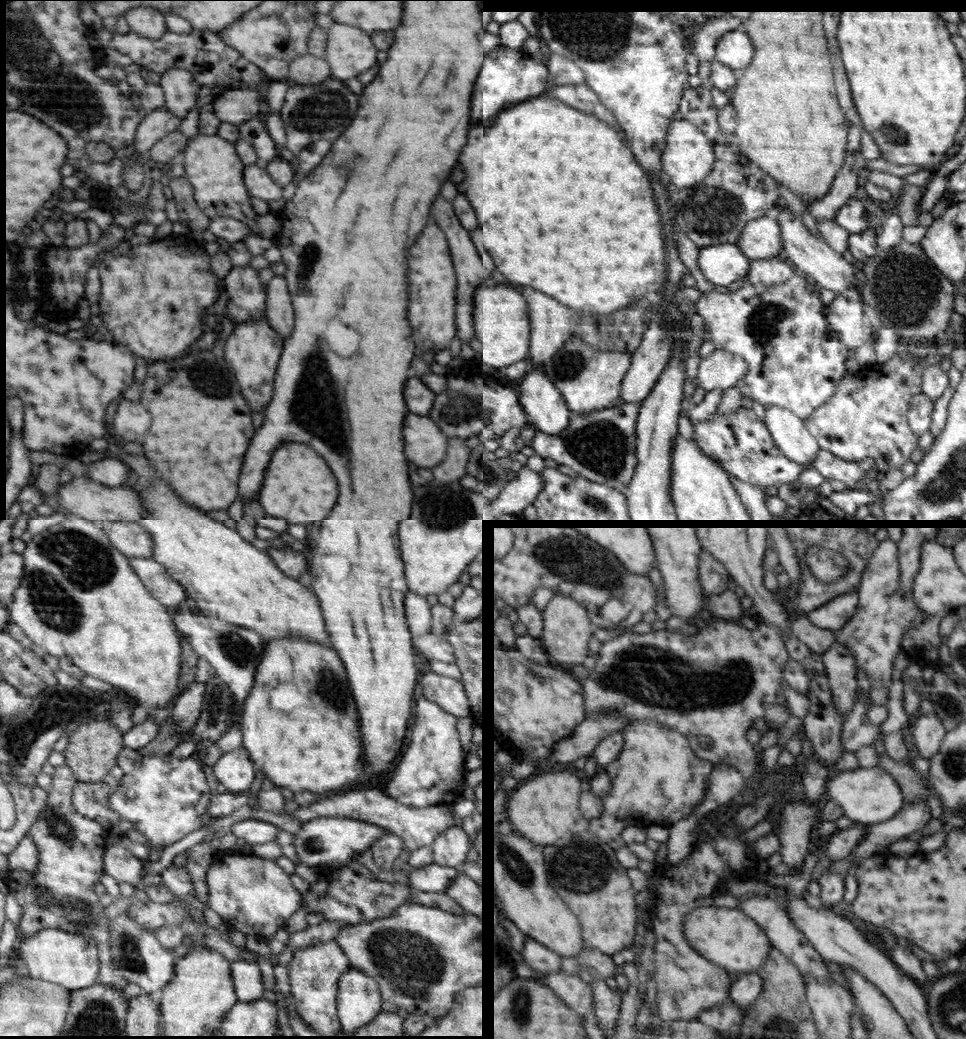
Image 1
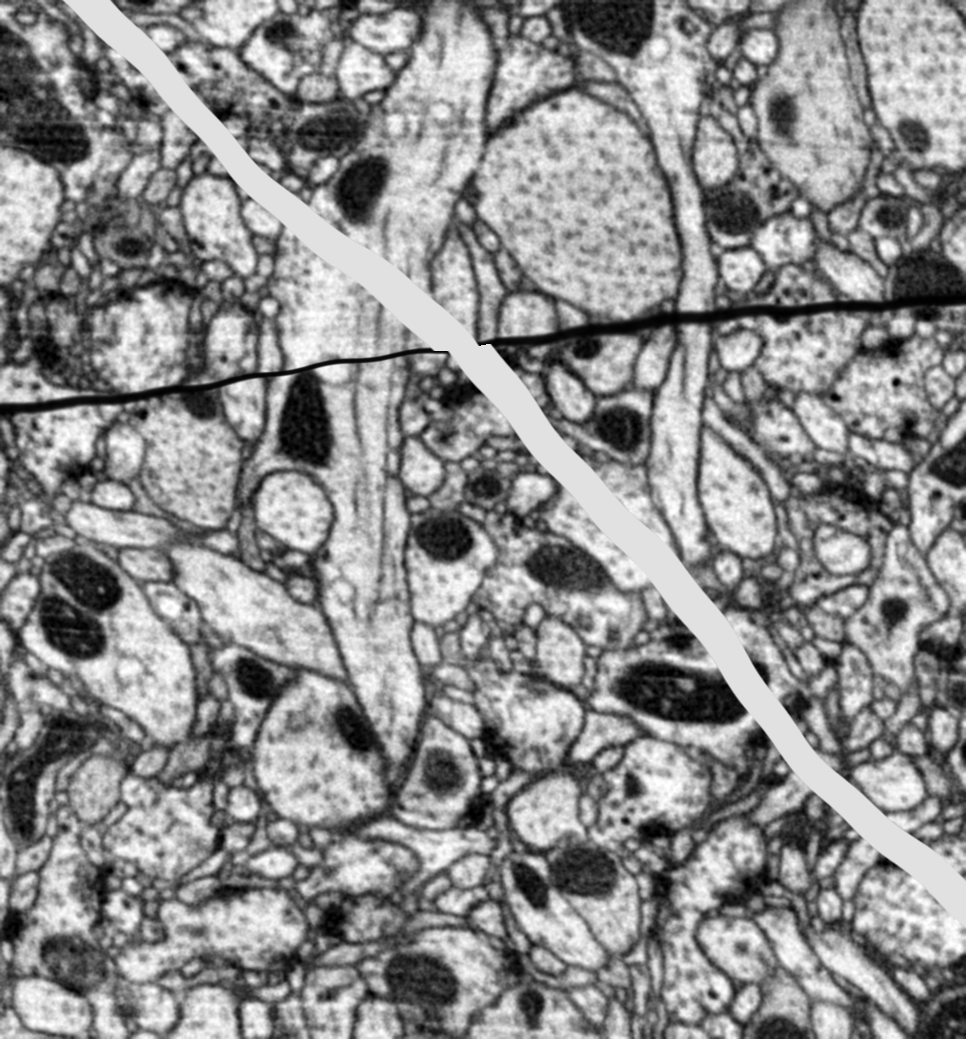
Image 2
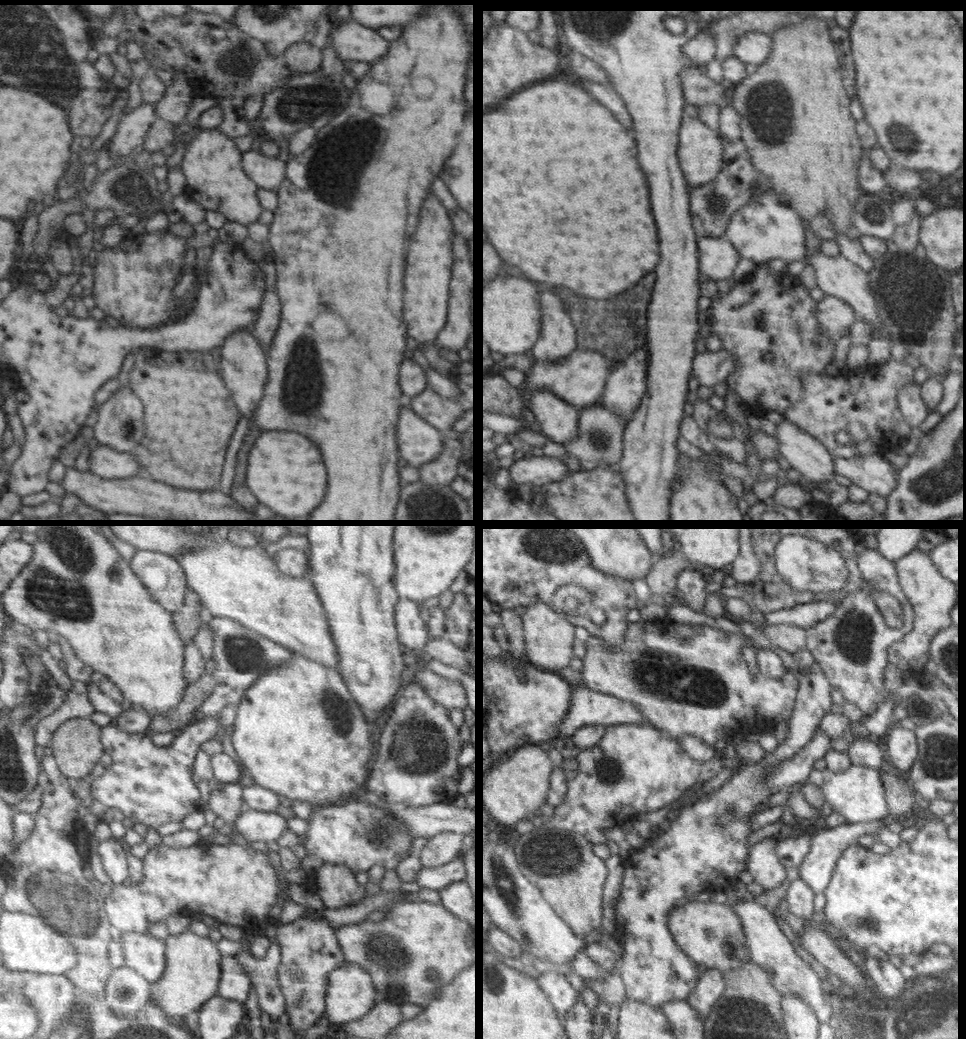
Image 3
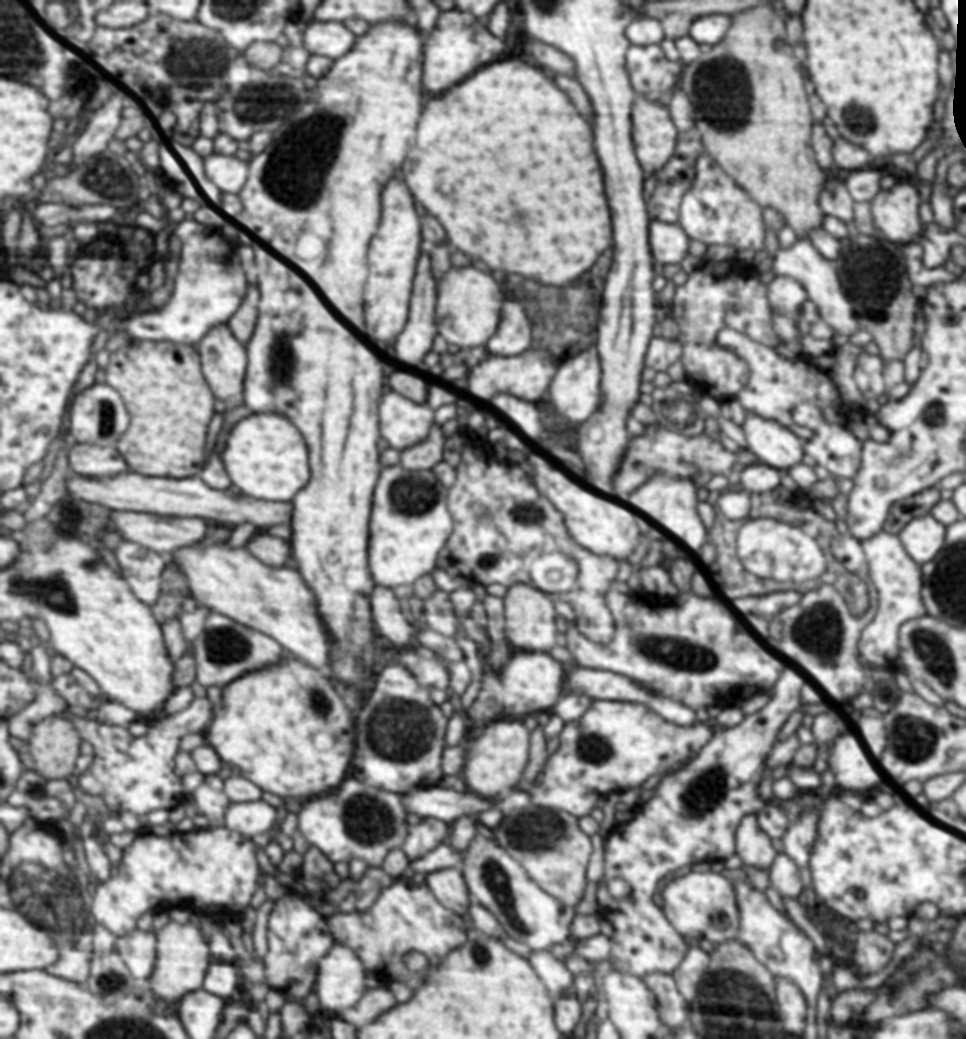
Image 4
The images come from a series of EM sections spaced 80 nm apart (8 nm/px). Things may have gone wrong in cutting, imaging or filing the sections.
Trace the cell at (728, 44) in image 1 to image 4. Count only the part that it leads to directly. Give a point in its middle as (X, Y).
(712, 29)

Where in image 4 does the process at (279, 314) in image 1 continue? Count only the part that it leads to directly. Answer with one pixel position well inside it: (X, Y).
(243, 324)

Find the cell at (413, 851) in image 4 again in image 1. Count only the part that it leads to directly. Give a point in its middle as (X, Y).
(451, 848)

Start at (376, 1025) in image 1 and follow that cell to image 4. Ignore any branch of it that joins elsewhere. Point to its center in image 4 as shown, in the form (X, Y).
(374, 1003)

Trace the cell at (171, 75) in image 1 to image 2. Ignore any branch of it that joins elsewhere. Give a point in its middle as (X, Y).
(178, 131)

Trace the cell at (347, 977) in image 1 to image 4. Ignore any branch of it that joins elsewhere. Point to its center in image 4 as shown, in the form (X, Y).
(341, 984)

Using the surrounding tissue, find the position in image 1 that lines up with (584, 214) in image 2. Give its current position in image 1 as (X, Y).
(559, 213)

